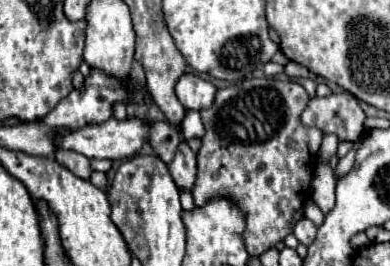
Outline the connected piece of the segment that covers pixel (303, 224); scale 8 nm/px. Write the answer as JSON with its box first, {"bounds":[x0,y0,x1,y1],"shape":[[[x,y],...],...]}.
{"bounds":[293,218,317,246],"shape":[[[303,218],[303,220],[299,220],[299,222],[295,224],[293,234],[297,236],[297,240],[299,240],[301,244],[309,246],[309,242],[313,242],[313,238],[317,236],[317,226],[315,226],[311,220]]]}

